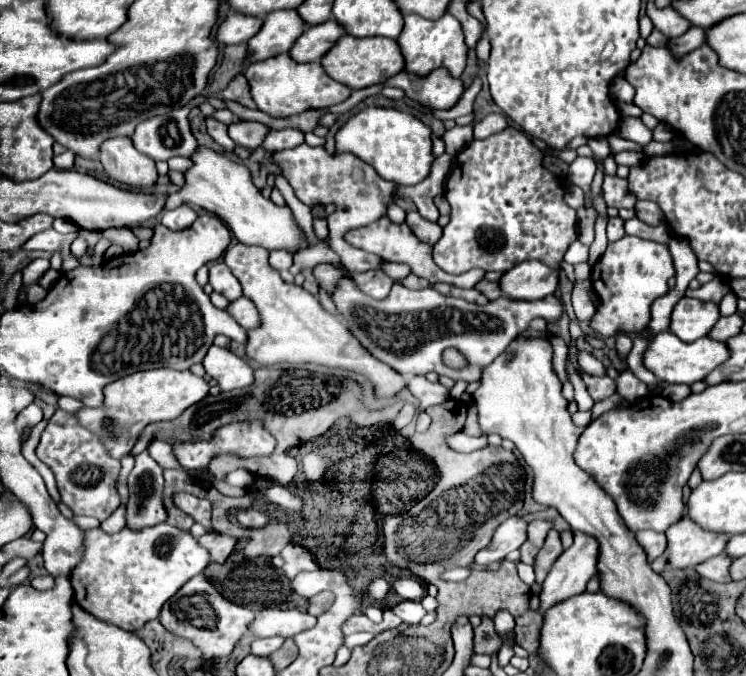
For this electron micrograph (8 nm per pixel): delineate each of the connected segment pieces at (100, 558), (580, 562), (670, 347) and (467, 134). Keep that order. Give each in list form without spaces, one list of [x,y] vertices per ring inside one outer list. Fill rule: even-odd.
[[[159,523],[157,527],[145,527],[145,531],[129,531],[123,527],[119,533],[105,533],[101,527],[83,529],[83,559],[71,571],[71,585],[75,591],[75,603],[95,617],[115,623],[125,631],[137,631],[147,621],[157,619],[163,603],[173,597],[191,577],[199,575],[209,563],[209,553],[197,545],[197,539],[187,531]]]
[[[583,531],[573,533],[573,545],[565,549],[551,567],[541,591],[541,611],[585,591],[587,581],[597,573],[599,543]]]
[[[663,331],[663,333],[657,333],[649,341],[649,345],[643,353],[643,365],[655,377],[659,377],[665,383],[687,383],[687,385],[691,385],[695,381],[701,381],[707,373],[711,373],[727,357],[729,357],[729,349],[721,341],[713,341],[709,337],[703,337],[703,339],[697,339],[693,343],[683,343],[681,339],[677,339],[669,331]]]
[[[455,125],[453,129],[445,131],[443,135],[443,141],[447,145],[447,153],[451,155],[457,155],[461,149],[465,149],[471,141],[473,141],[473,125],[465,125],[465,127],[459,127]]]

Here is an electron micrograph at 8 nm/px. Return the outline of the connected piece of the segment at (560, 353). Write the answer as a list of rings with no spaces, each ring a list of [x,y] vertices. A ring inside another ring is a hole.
[[[551,337],[549,339],[553,343],[553,369],[557,373],[557,377],[561,379],[561,383],[569,381],[567,375],[567,345],[561,337]]]

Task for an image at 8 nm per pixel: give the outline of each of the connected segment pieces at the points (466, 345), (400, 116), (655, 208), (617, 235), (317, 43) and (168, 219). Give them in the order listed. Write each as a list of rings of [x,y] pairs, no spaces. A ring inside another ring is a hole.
[[[347,277],[339,281],[337,291],[333,293],[333,301],[361,345],[373,357],[393,367],[397,373],[411,377],[435,371],[439,375],[467,383],[479,381],[481,369],[489,365],[497,355],[501,355],[517,335],[527,331],[533,317],[557,321],[561,315],[561,303],[557,297],[553,299],[553,295],[539,301],[513,301],[509,297],[499,297],[481,307],[467,303],[465,299],[445,297],[433,287],[413,291],[401,283],[395,283],[391,293],[377,301],[353,287],[351,279]],[[447,347],[457,347],[467,357],[469,367],[463,371],[445,367],[441,363],[441,351]]]
[[[367,107],[353,115],[337,133],[337,153],[349,151],[367,161],[375,167],[375,171],[399,185],[417,185],[429,173],[435,161],[433,155],[433,141],[431,129],[421,123],[417,117],[397,111],[397,109],[383,109],[383,107]]]
[[[638,200],[635,205],[637,219],[641,219],[647,225],[659,225],[663,221],[661,209],[657,203],[649,200]]]
[[[621,217],[609,219],[609,223],[607,223],[607,237],[609,237],[609,241],[621,239],[621,235],[625,235],[625,231],[623,231],[623,219]]]
[[[327,19],[321,25],[307,27],[301,37],[293,43],[289,55],[293,61],[319,61],[343,35],[343,29],[335,23],[335,19]]]
[[[181,205],[173,211],[165,211],[161,217],[161,223],[173,231],[179,231],[179,229],[189,227],[195,219],[197,219],[197,213],[189,205]]]

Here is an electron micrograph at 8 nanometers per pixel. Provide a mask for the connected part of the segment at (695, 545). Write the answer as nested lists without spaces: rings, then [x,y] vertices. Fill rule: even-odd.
[[[681,519],[667,535],[667,567],[669,569],[687,569],[695,567],[719,553],[723,553],[729,537],[711,533],[695,525],[691,519]]]

